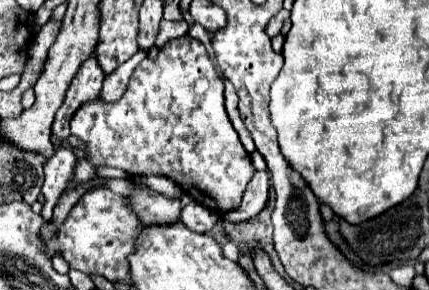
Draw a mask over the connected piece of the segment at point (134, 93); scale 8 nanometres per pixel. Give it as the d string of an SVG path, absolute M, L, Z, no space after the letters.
M181 36L163 46L159 50L157 60L145 58L129 80L129 88L119 102L105 104L99 98L83 104L73 120L71 134L81 138L87 144L87 160L79 160L75 168L75 180L69 184L79 184L95 178L97 166L113 166L121 168L127 174L161 174L175 180L193 200L215 210L227 212L241 204L243 190L253 178L253 164L243 148L227 112L223 98L223 78L213 68L207 50L199 40L191 40L191 36Z

